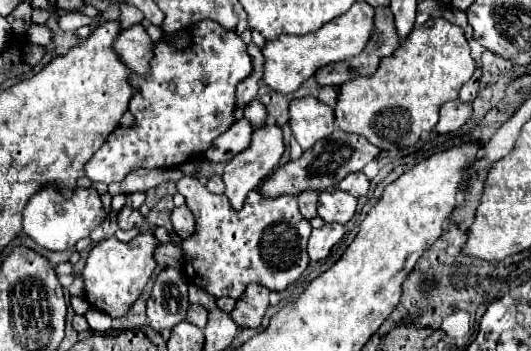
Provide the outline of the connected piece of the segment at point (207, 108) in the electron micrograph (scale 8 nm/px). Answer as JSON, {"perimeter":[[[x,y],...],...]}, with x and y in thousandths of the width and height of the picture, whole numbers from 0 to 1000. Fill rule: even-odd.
{"perimeter":[[[382,57],[367,74],[360,74],[360,108],[363,125],[345,142],[326,142],[326,131],[315,131],[311,120],[296,120],[288,142],[284,199],[277,211],[247,211],[243,234],[258,251],[254,274],[247,279],[247,319],[254,330],[250,365],[224,359],[213,370],[202,393],[202,405],[190,416],[183,439],[160,467],[164,501],[175,519],[224,519],[243,490],[258,479],[315,479],[315,473],[337,473],[363,450],[363,439],[382,439],[397,405],[435,365],[439,353],[439,319],[443,319],[443,251],[454,228],[461,228],[476,205],[473,160],[465,154],[461,120],[446,103],[446,91],[420,85],[409,63]]]}

